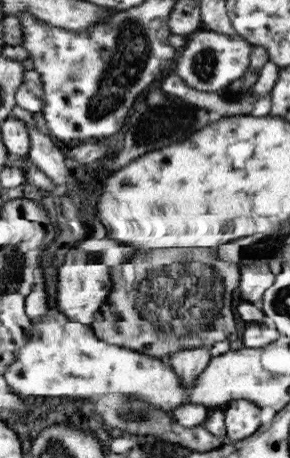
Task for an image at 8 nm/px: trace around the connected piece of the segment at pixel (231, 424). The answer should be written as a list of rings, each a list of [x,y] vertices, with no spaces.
[[[244,399],[231,401],[223,408],[225,436],[229,442],[248,438],[260,425],[260,409],[255,403]]]

